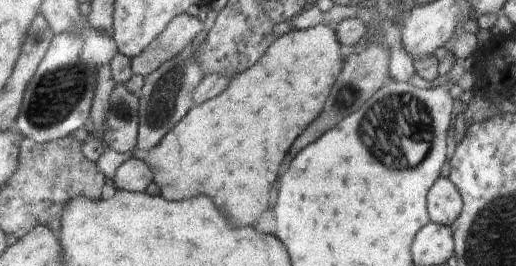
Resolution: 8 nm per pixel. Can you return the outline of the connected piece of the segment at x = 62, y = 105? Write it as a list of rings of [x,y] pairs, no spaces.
[[[90,22],[78,31],[80,33],[55,35],[47,58],[40,64],[36,77],[28,86],[23,113],[16,123],[17,130],[26,138],[41,144],[58,142],[74,135],[91,118],[100,69],[112,61],[119,52],[119,46],[108,33],[98,31]]]

